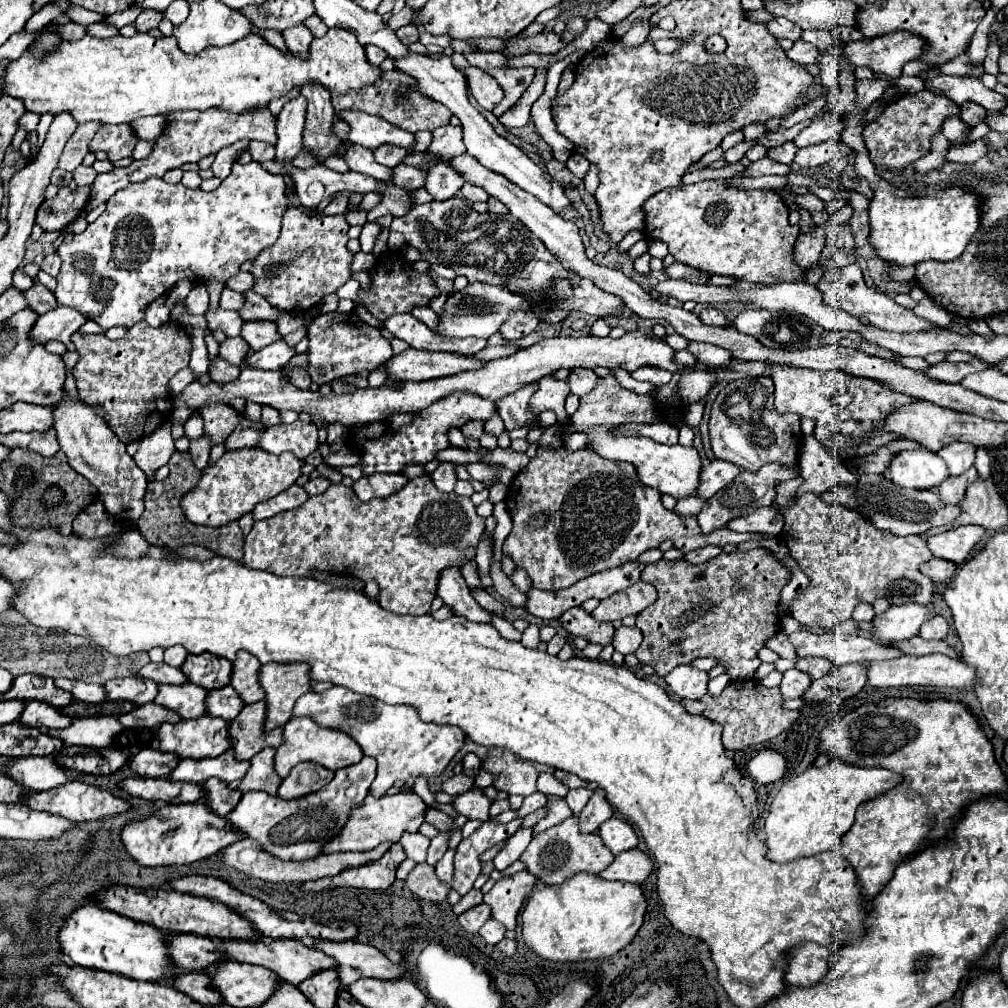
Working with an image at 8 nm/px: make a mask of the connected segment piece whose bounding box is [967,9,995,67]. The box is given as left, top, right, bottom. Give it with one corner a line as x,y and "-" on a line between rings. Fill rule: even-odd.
987,11
987,15
983,17
983,21
979,23
979,27
977,27
977,31
975,31
975,35
973,35
973,39
971,39
971,43
969,43
969,49
967,49
967,53
969,53
969,57
971,57
971,63
975,65
975,67
981,67
983,65
983,59
985,59
985,55
987,55
987,33
989,33
989,25
995,21
995,11

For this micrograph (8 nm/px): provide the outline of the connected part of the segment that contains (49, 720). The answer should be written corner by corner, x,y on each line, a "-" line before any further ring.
23,701
23,703
25,703
25,709
19,717
19,723
23,725
37,727
37,729
43,729
43,727
63,729
71,723
69,717
65,717
63,713
59,713
59,709
47,703
41,703
41,701

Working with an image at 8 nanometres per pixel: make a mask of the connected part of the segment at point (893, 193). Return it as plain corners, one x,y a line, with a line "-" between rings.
841,61
839,87
841,89
835,109
839,109
839,113
845,117
843,143
855,151
855,171
863,175
873,187
873,199
869,207
869,227
871,227
869,241
875,247
877,257
883,261
891,261
895,265
913,265
927,259
939,259
939,261
957,259
967,247
967,241
979,229
983,197
963,187
945,187
927,195
913,195
911,191
899,189
887,183
883,177
879,177
875,173
875,165
871,163
861,137
867,109
859,109
855,91
855,73
849,61

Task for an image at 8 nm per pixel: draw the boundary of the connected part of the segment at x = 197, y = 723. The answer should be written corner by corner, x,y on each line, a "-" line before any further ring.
209,715
179,721
175,725
163,723
157,735
159,735
159,749
175,753
181,759
217,757
219,753
231,747
227,735
227,721

